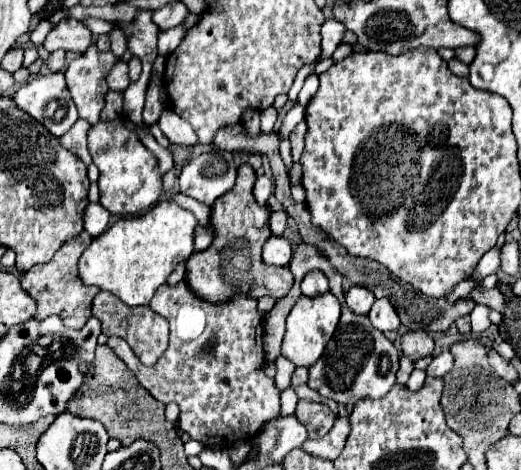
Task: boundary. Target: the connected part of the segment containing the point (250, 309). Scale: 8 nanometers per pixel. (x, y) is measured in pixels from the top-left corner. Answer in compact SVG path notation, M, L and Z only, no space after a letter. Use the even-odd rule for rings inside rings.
M180 281L180 285L170 287L168 283L160 285L150 301L150 309L160 313L170 323L170 345L166 353L156 361L156 365L146 367L140 363L140 359L134 355L130 345L118 337L108 339L108 347L114 349L114 353L128 365L128 369L136 375L138 383L160 403L178 403L180 407L180 429L186 431L192 439L200 441L202 445L224 445L230 447L238 439L252 439L256 435L256 429L264 421L270 421L272 417L280 415L280 391L274 383L274 379L268 379L264 375L264 349L262 349L262 317L256 311L256 299L250 297L236 297L232 301L226 301L224 305L212 305L200 297L196 297L186 281ZM196 307L204 311L204 331L196 337Z

